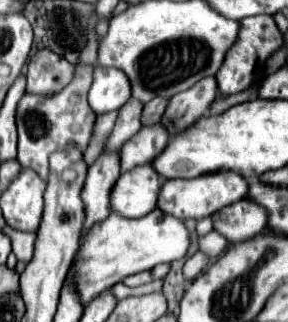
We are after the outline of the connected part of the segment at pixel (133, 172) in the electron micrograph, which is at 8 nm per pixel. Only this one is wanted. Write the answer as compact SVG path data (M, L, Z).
M137 165L119 175L111 189L111 211L123 217L143 217L157 205L161 177L151 165Z

